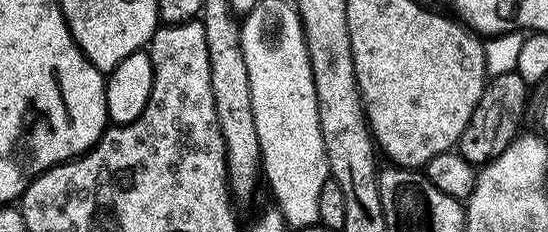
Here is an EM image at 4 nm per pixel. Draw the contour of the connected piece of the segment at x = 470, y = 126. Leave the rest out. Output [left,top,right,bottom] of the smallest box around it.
[458,71,530,167]

